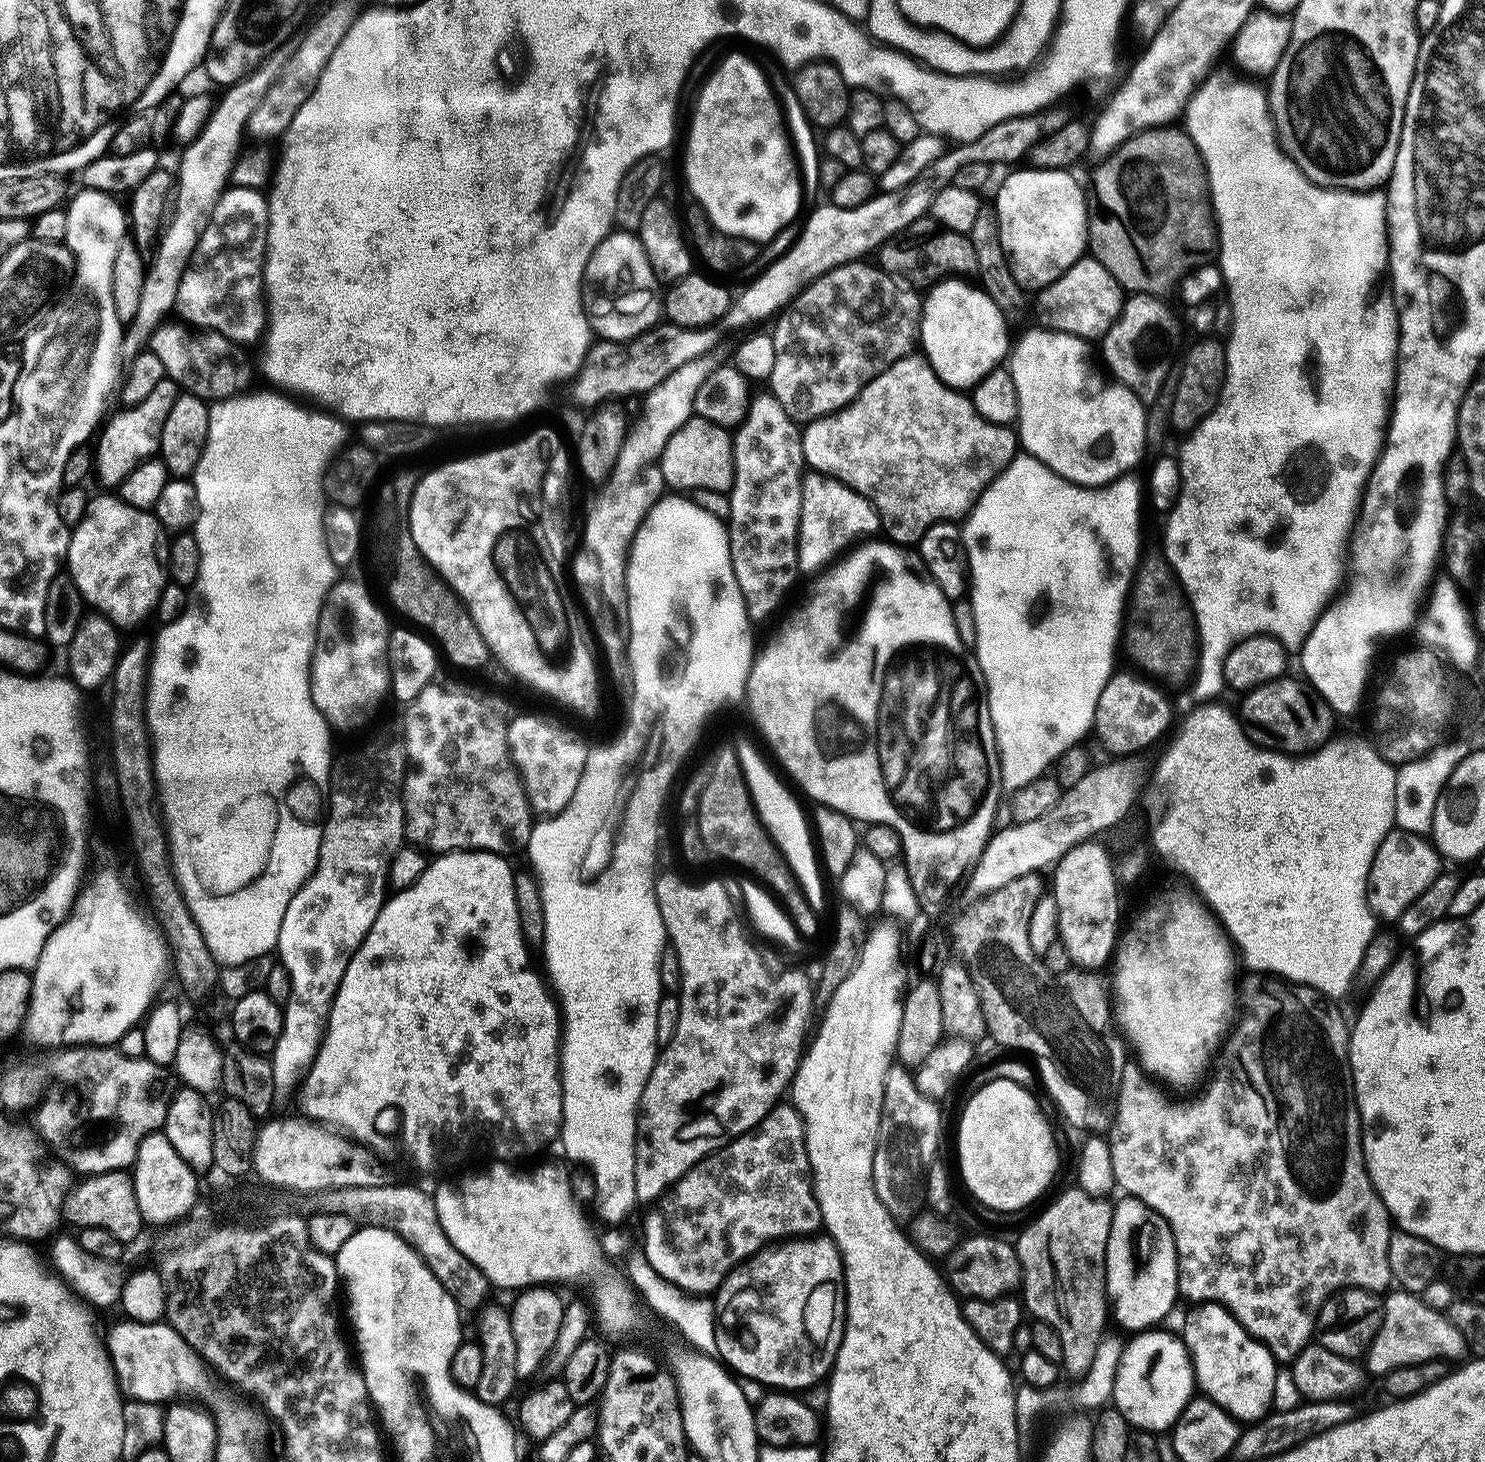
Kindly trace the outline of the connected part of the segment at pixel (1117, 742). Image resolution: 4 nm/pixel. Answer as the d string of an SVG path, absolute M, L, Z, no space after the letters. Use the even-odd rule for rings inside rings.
M1117 671L1107 682L1098 698L1096 707L1096 723L1094 725L1094 736L1097 736L1110 751L1113 757L1128 758L1131 752L1140 752L1143 748L1148 748L1168 727L1172 724L1172 704L1164 697L1164 692L1160 688L1155 688L1148 680L1143 680L1140 676L1135 676L1132 672Z

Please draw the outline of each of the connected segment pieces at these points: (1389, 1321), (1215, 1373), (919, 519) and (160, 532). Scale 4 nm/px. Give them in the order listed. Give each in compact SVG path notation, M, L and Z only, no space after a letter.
M1389 1291L1383 1297L1382 1322L1366 1349L1369 1368L1367 1371L1369 1373L1372 1371L1377 1378L1383 1378L1402 1366L1421 1364L1431 1360L1459 1361L1461 1359L1459 1356L1465 1355L1466 1352L1464 1339L1462 1334L1458 1334L1458 1330L1447 1315L1439 1308L1431 1308L1417 1293L1395 1291Z
M1196 1304L1184 1320L1182 1339L1192 1356L1199 1391L1240 1422L1259 1422L1272 1408L1278 1361L1270 1349L1254 1339L1223 1304Z
M909 354L903 356L898 362L894 362L878 378L870 381L863 390L847 404L836 412L830 413L817 420L811 420L806 425L806 435L804 436L804 463L810 466L813 473L820 473L824 476L832 476L840 483L844 483L850 490L856 491L871 502L874 510L880 516L882 532L891 543L901 546L916 546L926 534L926 530L935 524L945 522L960 522L967 517L973 506L978 502L978 498L1006 470L1006 466L1018 454L1018 436L1009 425L986 422L978 410L974 410L971 399L963 391L946 386L942 378L930 366L930 362L922 354Z
M116 494L104 495L108 496L89 499L82 522L71 529L66 572L74 578L89 609L125 630L155 613L158 598L170 580L166 567L170 540L149 509L130 506Z

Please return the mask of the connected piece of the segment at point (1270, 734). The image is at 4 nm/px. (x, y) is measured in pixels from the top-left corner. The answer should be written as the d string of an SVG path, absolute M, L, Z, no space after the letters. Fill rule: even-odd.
M1303 679L1271 680L1262 686L1243 693L1244 700L1238 707L1244 733L1259 744L1261 748L1270 748L1285 754L1307 754L1329 743L1333 739L1332 708Z

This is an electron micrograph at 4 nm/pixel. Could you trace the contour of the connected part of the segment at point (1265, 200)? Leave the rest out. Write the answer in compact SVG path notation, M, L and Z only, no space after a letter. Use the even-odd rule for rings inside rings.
M1220 72L1217 76L1208 74L1201 80L1199 87L1189 97L1186 107L1182 113L1183 127L1186 129L1188 138L1196 151L1200 153L1200 160L1204 164L1204 170L1208 174L1208 195L1212 197L1212 210L1216 213L1216 227L1218 229L1218 267L1224 275L1224 286L1226 289L1226 302L1232 307L1232 330L1226 338L1226 378L1224 388L1220 391L1220 401L1216 408L1208 415L1199 426L1196 427L1185 440L1184 445L1178 453L1178 461L1181 472L1180 496L1176 505L1167 513L1168 529L1164 532L1164 556L1168 559L1168 564L1172 567L1172 572L1176 575L1175 583L1186 601L1196 626L1196 638L1198 641L1198 655L1194 669L1194 679L1192 684L1193 701L1212 702L1217 699L1220 691L1225 691L1224 663L1226 654L1251 636L1275 636L1277 640L1284 643L1284 647L1289 650L1299 650L1304 644L1304 639L1310 634L1314 622L1320 617L1321 612L1328 606L1330 599L1335 597L1338 587L1342 582L1342 573L1346 568L1346 545L1360 510L1360 498L1364 494L1364 485L1368 482L1368 476L1376 464L1376 459L1380 456L1380 450L1384 446L1386 439L1386 425L1390 419L1390 401L1394 395L1394 383L1396 380L1396 355L1398 354L1398 338L1400 337L1400 327L1398 326L1398 314L1396 313L1396 302L1392 299L1392 293L1386 287L1386 273L1388 272L1388 228L1384 225L1384 215L1388 212L1388 200L1383 196L1383 191L1373 190L1370 192L1349 192L1342 188L1321 188L1315 180L1308 177L1296 163L1284 155L1279 139L1274 138L1274 125L1272 123L1272 109L1268 106L1268 93L1263 87L1256 84L1247 84L1240 80L1237 84L1232 84L1232 80L1226 73Z

